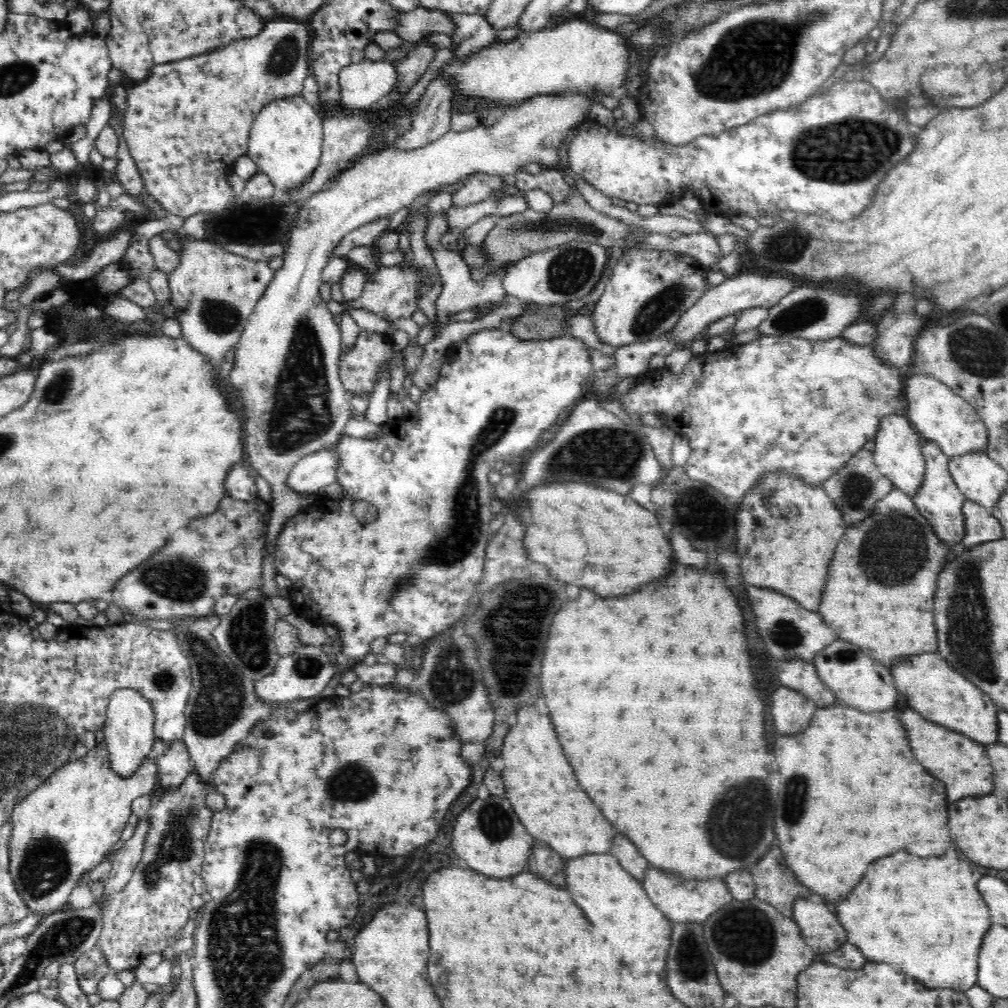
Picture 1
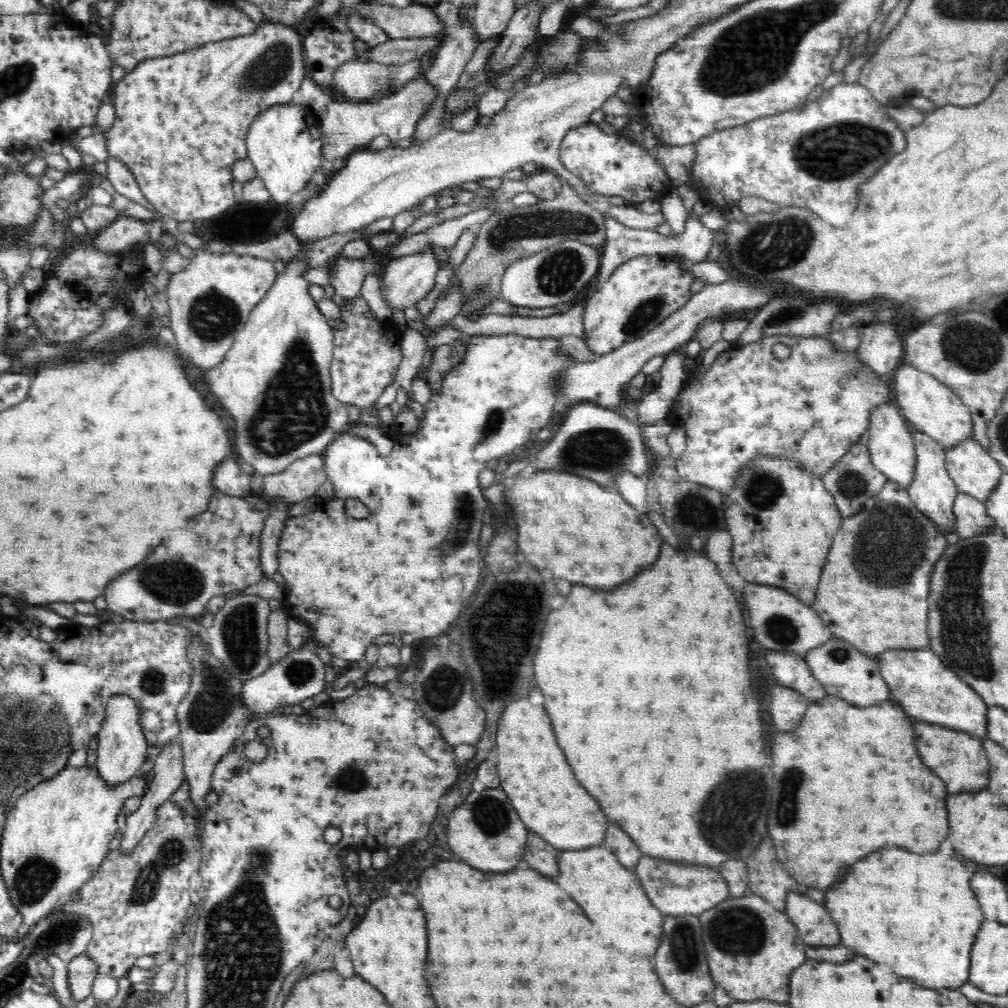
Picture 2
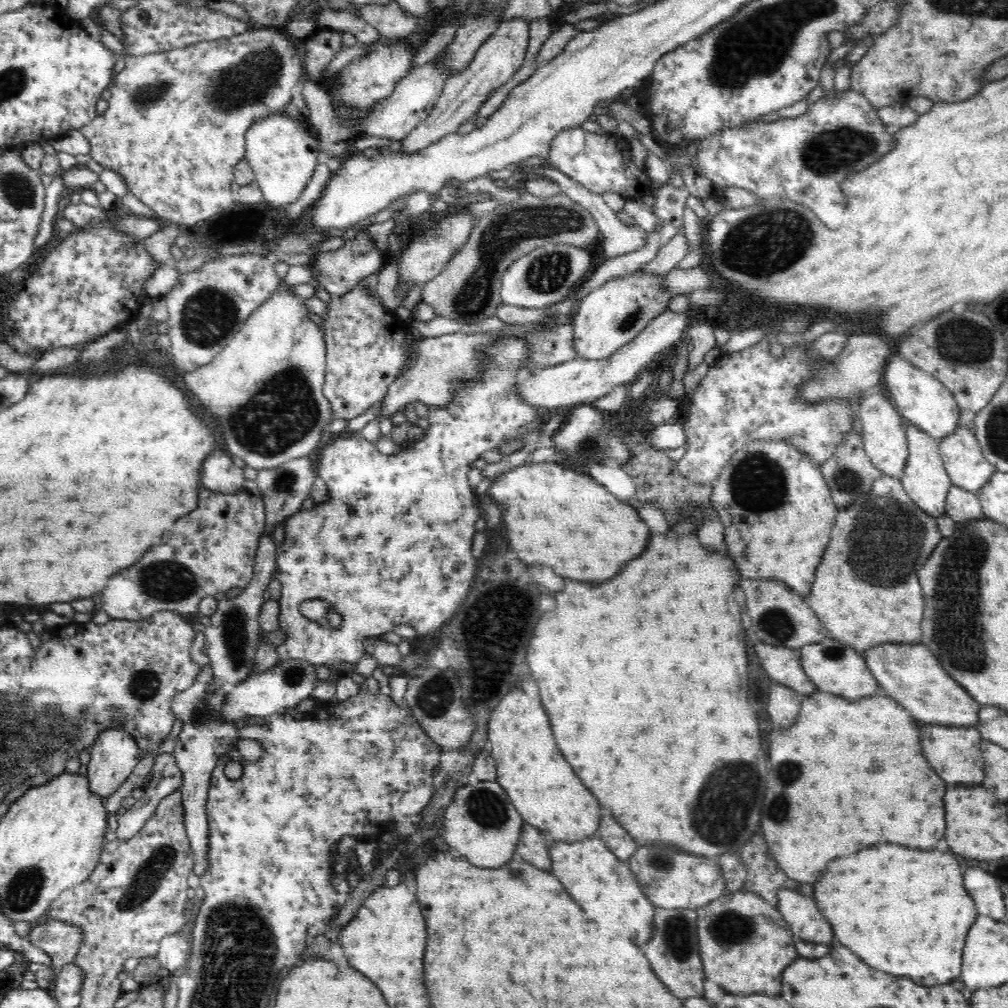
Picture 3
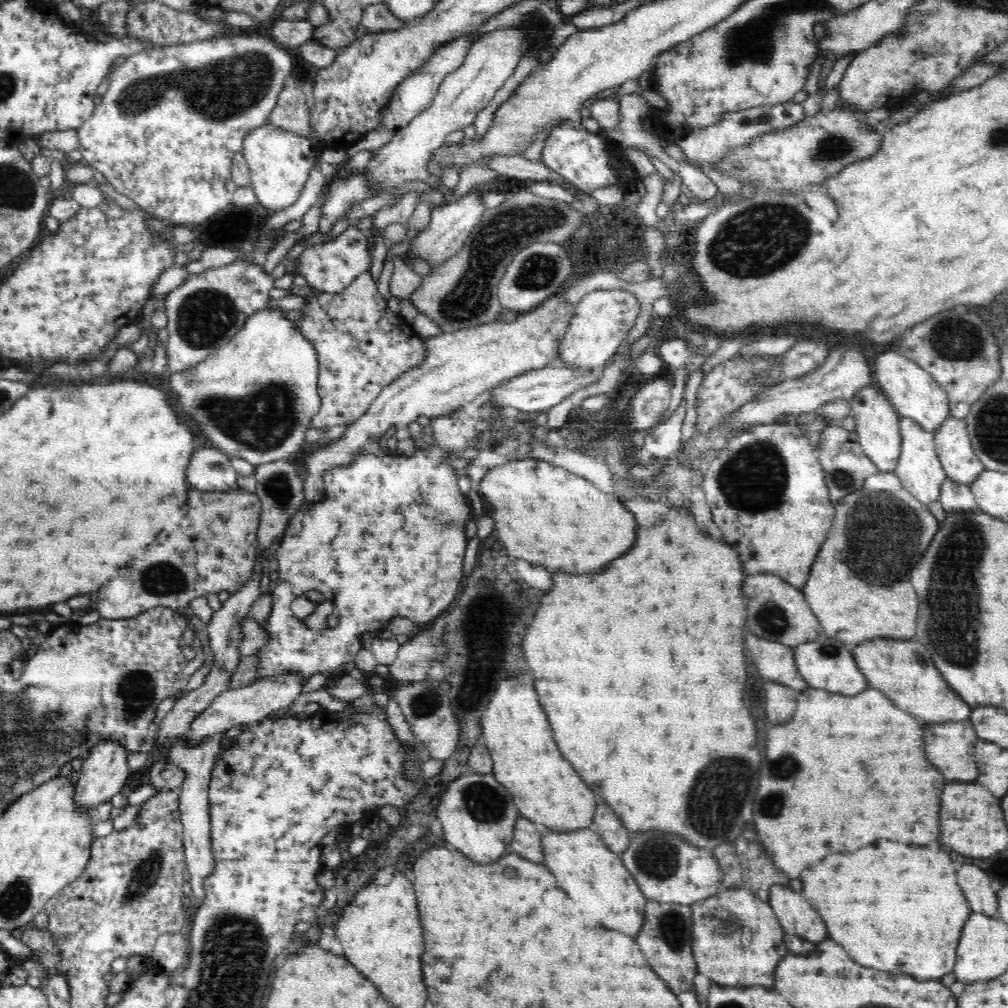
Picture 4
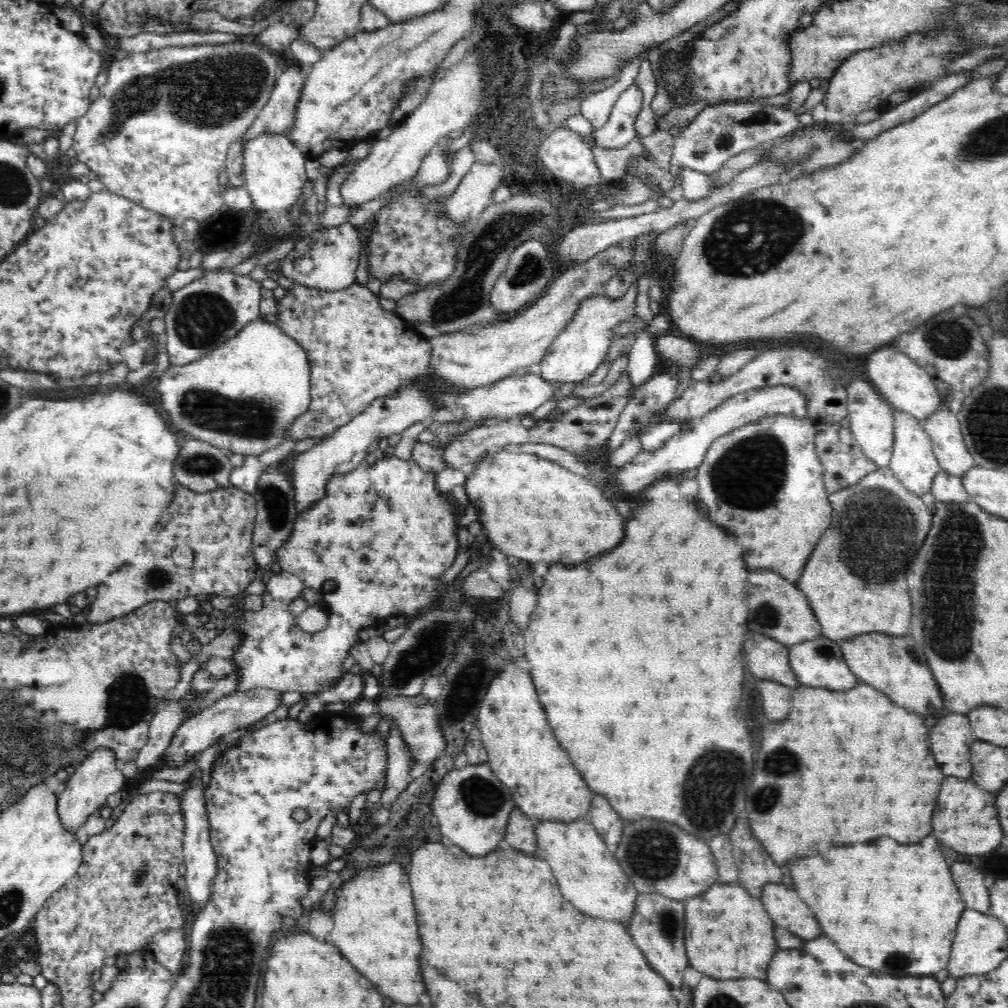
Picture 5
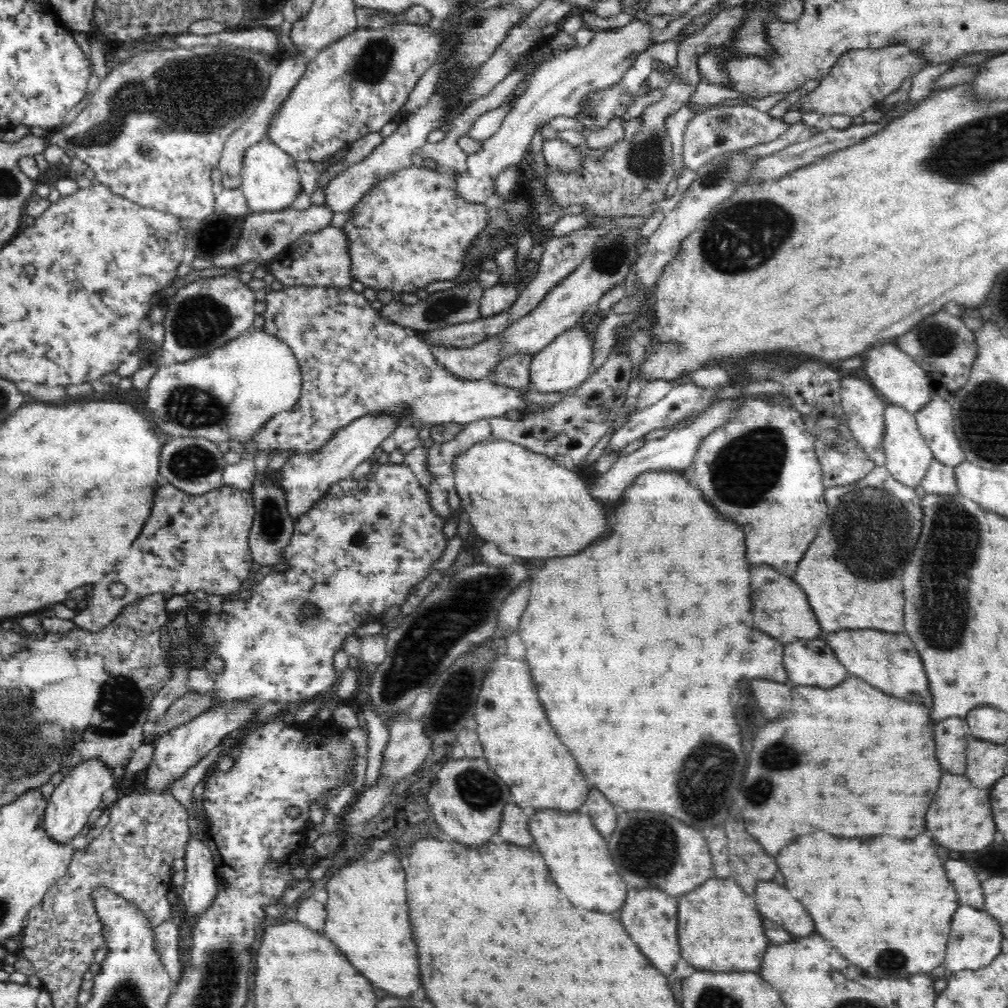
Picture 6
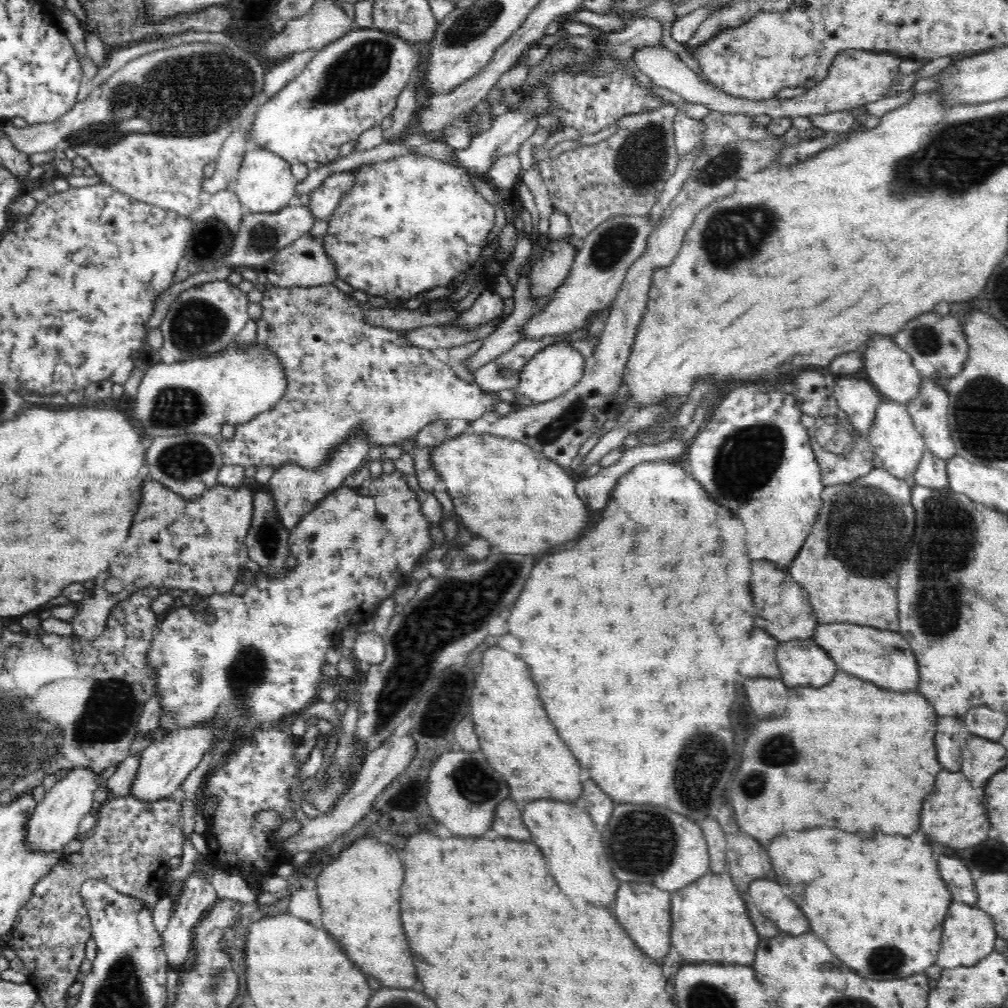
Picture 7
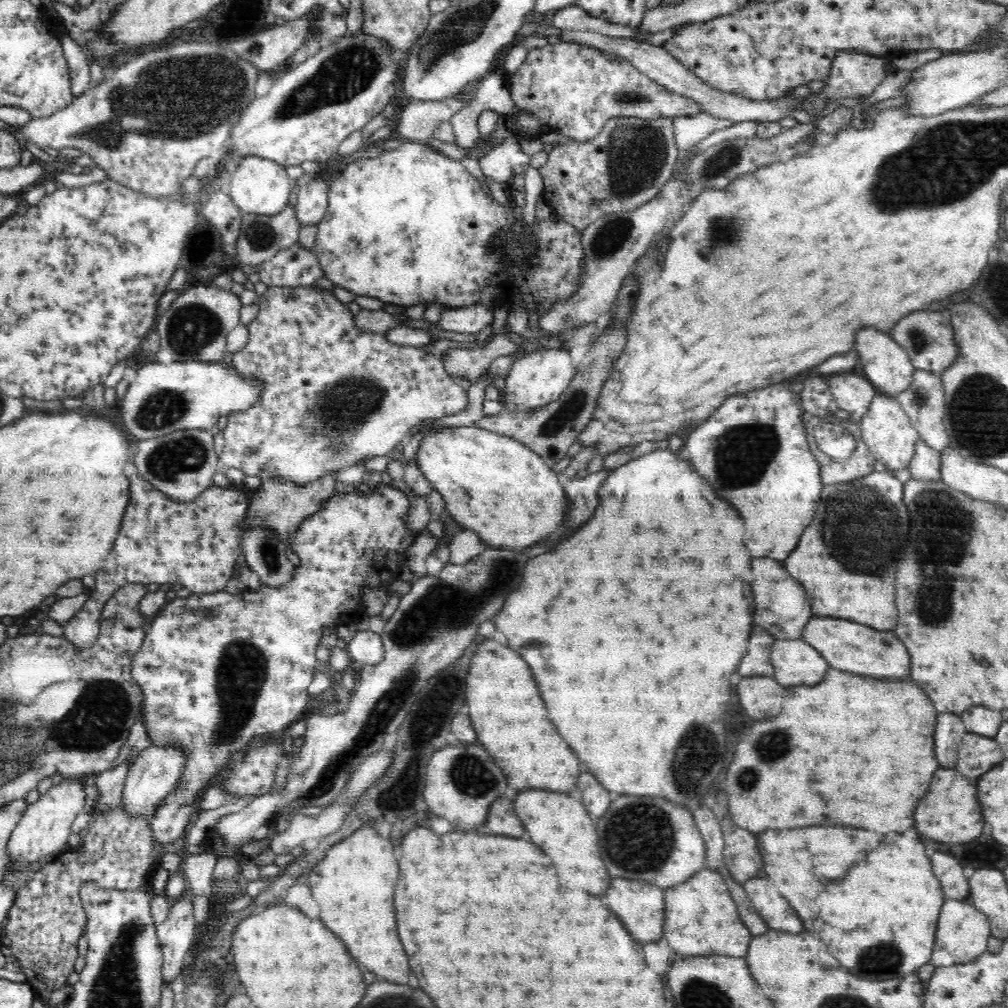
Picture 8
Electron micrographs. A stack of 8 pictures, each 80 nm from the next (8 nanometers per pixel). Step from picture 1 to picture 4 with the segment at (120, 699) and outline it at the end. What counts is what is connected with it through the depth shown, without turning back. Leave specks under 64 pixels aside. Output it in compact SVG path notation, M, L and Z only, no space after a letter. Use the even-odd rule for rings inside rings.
M110 739L96 743L86 752L79 770L79 778L74 782L76 792L72 794L72 800L76 803L78 811L90 810L96 804L108 802L112 796L120 792L131 774L128 769L128 755L126 747Z

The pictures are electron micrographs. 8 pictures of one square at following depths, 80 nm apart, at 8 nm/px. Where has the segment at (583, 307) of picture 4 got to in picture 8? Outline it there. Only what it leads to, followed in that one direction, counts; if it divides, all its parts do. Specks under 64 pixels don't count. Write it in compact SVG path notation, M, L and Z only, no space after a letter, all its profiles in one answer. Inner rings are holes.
M538 348L534 353L522 356L514 366L510 368L510 374L506 378L506 390L504 400L508 404L520 404L524 408L539 408L554 402L571 385L575 378L577 366L574 366L572 358L563 348Z

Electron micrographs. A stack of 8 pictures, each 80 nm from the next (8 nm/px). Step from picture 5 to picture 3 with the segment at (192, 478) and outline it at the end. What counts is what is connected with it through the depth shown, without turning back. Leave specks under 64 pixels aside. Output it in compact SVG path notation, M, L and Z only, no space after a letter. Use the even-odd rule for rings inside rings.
M218 448L208 453L202 470L198 472L201 486L221 493L246 492L244 471L232 461L231 455Z

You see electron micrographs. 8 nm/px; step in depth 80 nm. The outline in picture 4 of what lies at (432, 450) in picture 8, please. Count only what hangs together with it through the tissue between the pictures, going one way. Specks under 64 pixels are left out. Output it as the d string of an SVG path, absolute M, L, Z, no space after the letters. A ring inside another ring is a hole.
M530 458L510 461L510 464L496 466L484 474L478 490L482 492L486 506L492 508L498 538L510 556L532 564L544 564L548 572L600 572L600 566L604 568L608 560L616 560L616 556L622 556L632 548L632 540L636 540L636 520L622 502L618 502L615 493L606 494L584 477L570 474L558 466Z

